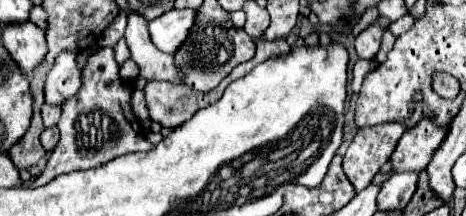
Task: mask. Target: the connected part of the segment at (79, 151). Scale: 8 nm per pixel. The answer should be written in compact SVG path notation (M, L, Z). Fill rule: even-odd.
M112 47L98 49L82 69L80 91L62 105L62 117L58 121L60 141L54 147L52 155L48 157L44 171L30 183L30 187L42 187L60 173L104 165L104 161L110 161L112 157L124 153L150 151L152 143L146 139L140 121L134 117L130 109L130 97L132 87L118 75L114 49Z

